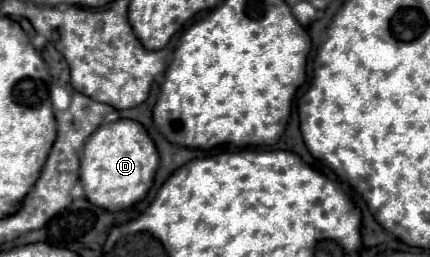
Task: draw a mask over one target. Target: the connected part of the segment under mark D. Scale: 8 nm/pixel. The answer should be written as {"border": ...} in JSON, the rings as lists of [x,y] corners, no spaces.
{"border":[[[131,119],[101,125],[85,143],[81,157],[81,183],[87,199],[107,211],[123,211],[141,201],[153,185],[159,155],[145,127]]]}

